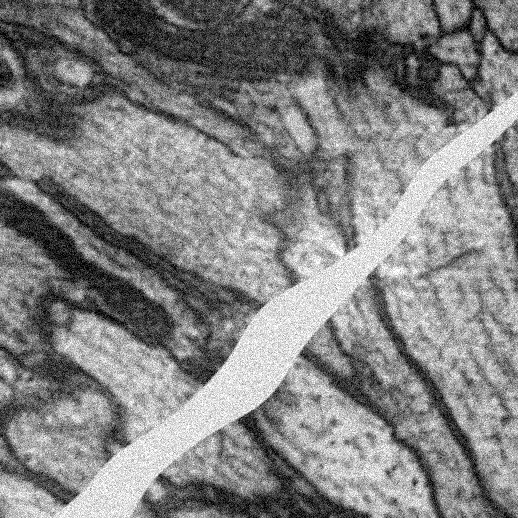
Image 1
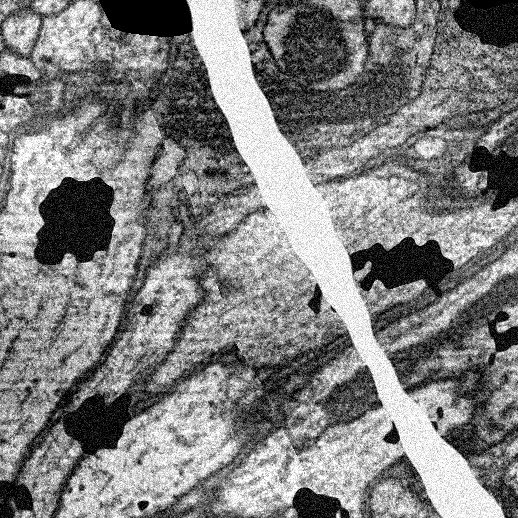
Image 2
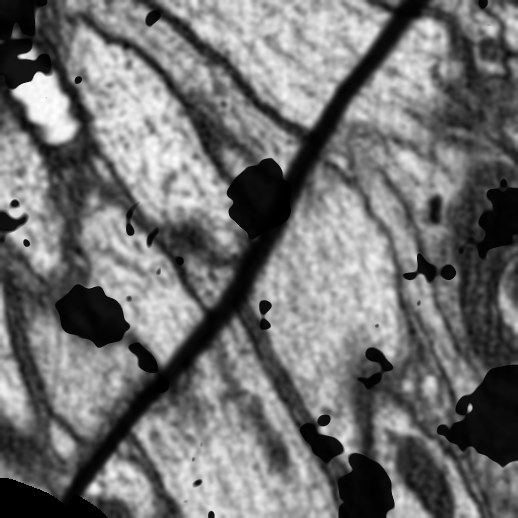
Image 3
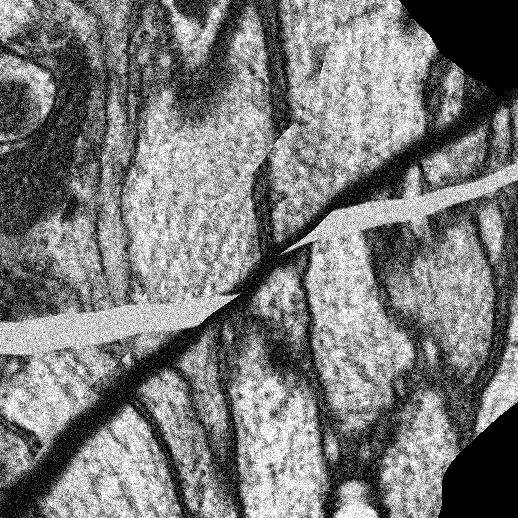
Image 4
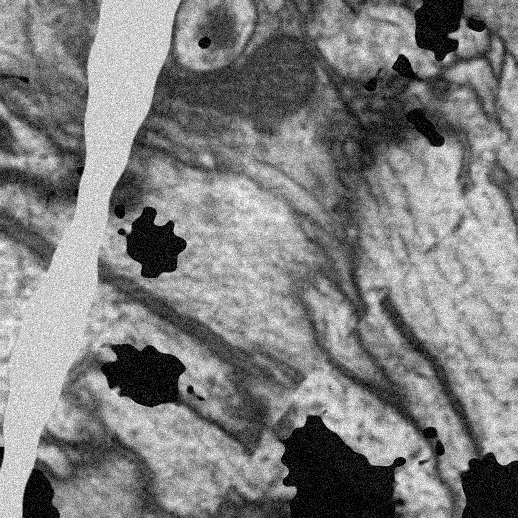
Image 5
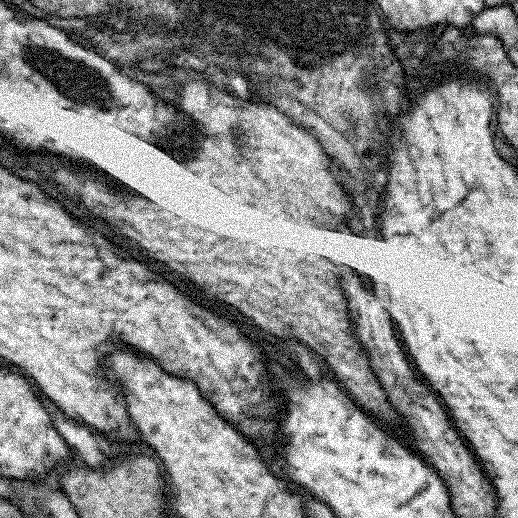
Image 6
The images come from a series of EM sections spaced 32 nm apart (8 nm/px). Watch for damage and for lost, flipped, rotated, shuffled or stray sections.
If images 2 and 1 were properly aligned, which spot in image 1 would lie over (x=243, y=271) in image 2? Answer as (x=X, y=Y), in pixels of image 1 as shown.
(x=262, y=204)

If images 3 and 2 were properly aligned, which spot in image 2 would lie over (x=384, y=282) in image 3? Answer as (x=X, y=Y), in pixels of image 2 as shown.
(x=336, y=195)

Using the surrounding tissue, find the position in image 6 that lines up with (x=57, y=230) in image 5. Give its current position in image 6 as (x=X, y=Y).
(x=129, y=221)

